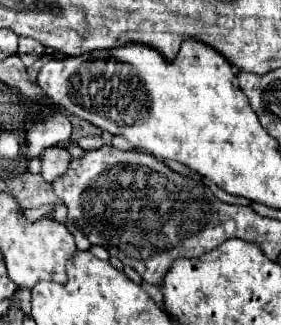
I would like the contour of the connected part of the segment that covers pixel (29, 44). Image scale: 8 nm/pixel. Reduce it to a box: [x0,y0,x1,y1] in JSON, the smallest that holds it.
[17,37,45,67]

